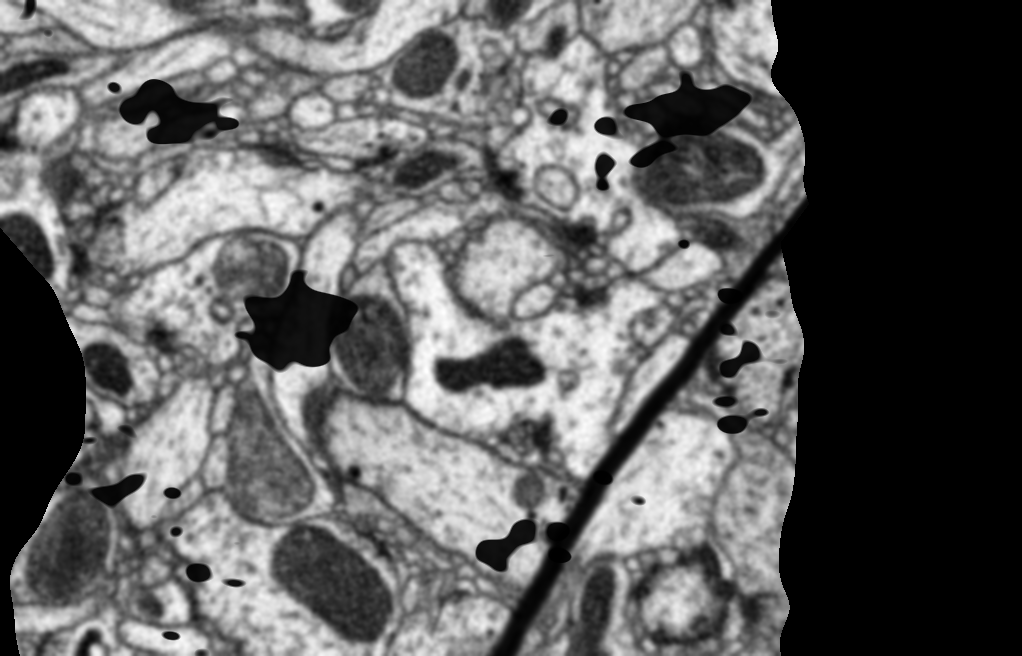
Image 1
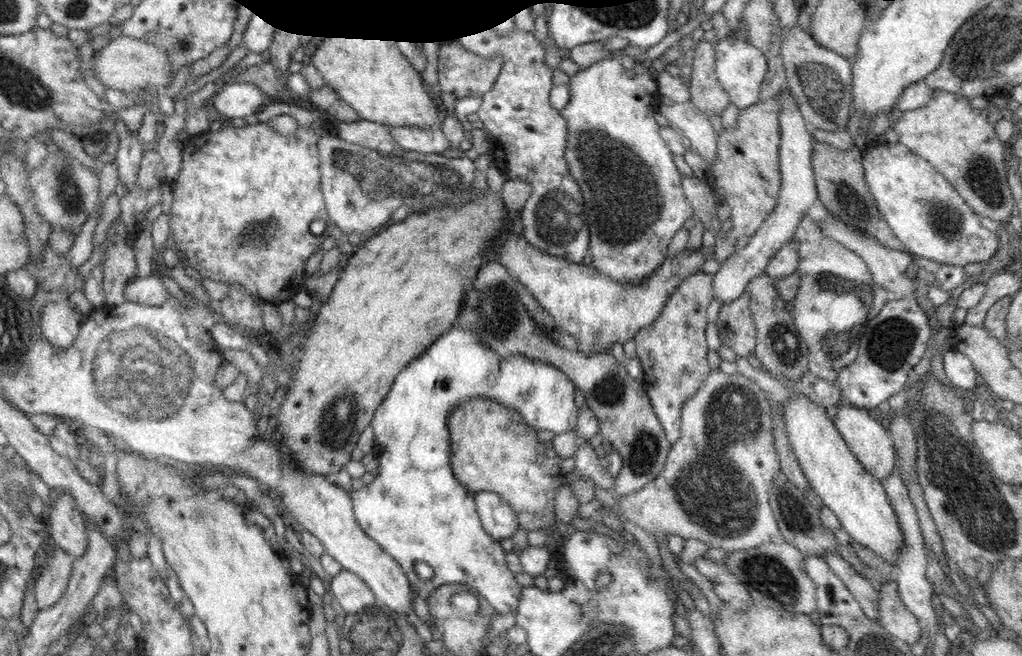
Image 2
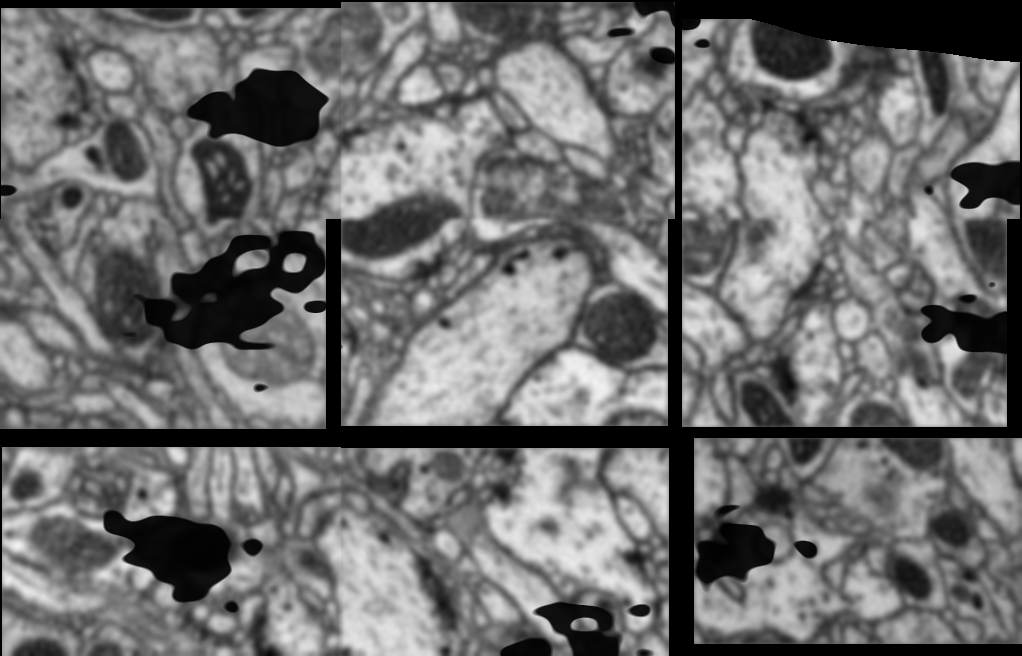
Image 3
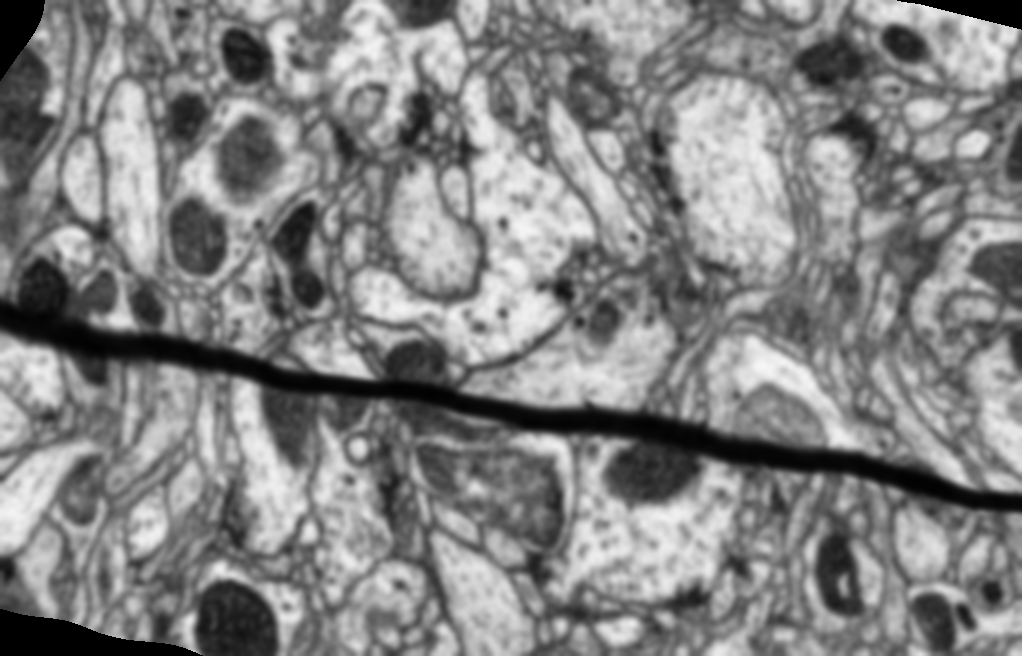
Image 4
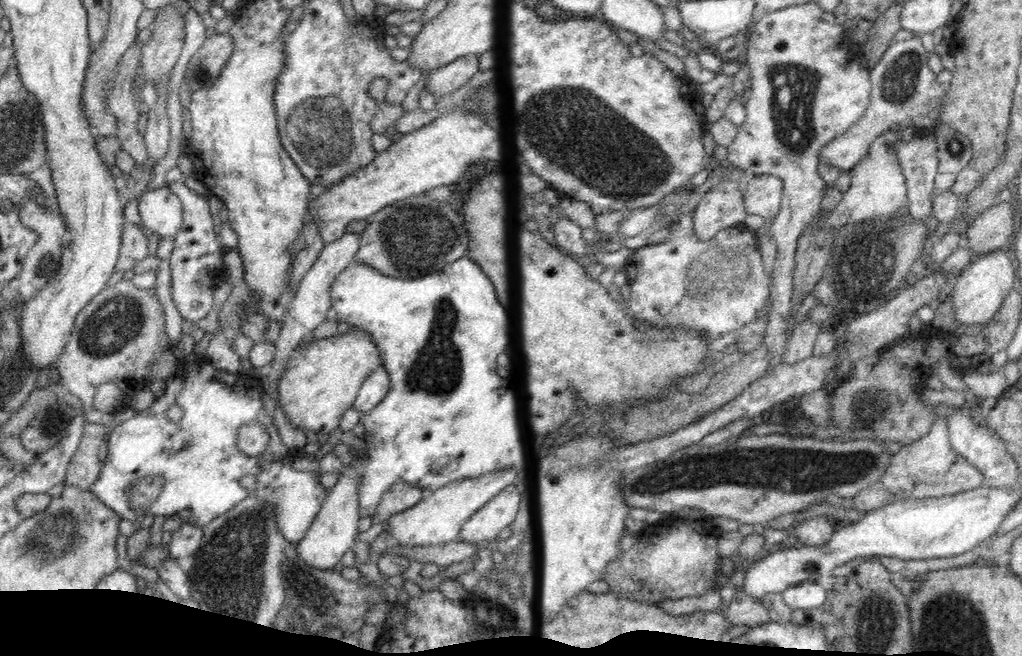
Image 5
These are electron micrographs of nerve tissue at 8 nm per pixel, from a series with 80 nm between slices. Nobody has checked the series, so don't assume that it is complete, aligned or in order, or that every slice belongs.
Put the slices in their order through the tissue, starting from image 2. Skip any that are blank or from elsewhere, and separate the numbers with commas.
2, 4, 3, 1, 5

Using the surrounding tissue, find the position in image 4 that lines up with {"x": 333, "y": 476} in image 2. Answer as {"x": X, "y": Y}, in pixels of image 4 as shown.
{"x": 616, "y": 275}

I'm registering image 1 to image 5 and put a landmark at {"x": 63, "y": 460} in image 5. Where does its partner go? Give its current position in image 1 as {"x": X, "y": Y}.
{"x": 550, "y": 1}

